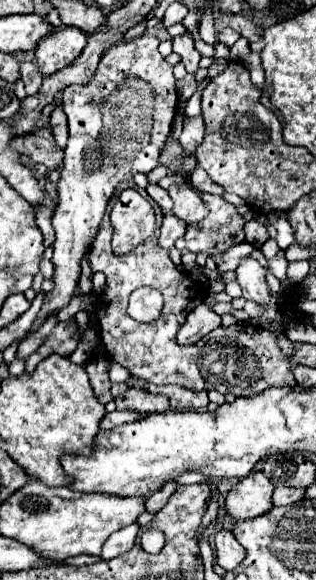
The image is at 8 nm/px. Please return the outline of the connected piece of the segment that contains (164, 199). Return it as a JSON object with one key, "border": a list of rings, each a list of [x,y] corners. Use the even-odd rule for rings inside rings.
{"border":[[[148,183],[148,187],[146,187],[146,191],[148,191],[148,195],[162,207],[162,211],[164,213],[168,213],[170,209],[172,209],[172,201],[170,201],[170,195],[168,195],[168,191],[166,189],[162,189],[158,183]]]}

